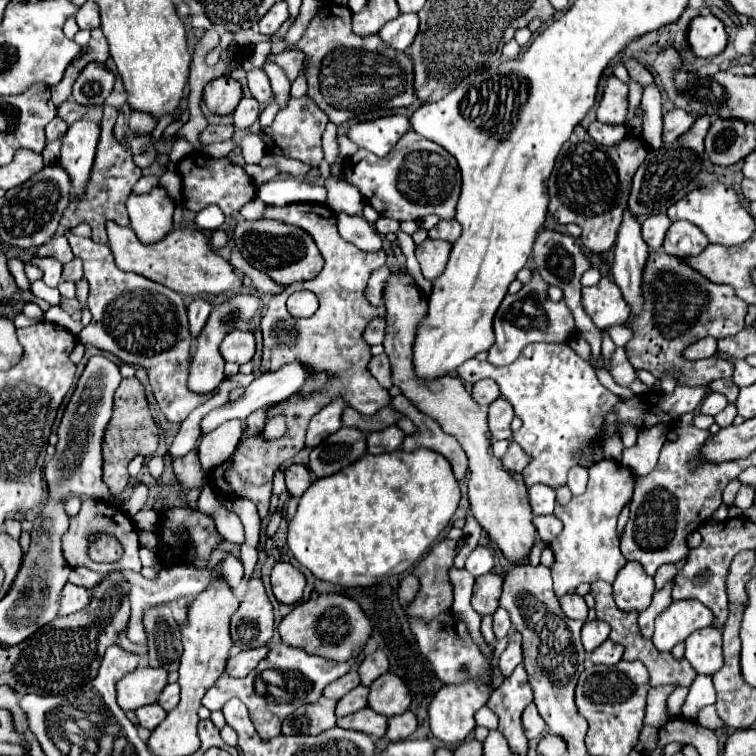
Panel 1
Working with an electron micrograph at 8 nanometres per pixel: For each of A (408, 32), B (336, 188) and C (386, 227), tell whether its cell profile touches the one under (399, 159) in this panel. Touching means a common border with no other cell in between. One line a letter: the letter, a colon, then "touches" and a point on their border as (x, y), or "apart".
A: apart
B: touches (354, 185)
C: touches (390, 218)

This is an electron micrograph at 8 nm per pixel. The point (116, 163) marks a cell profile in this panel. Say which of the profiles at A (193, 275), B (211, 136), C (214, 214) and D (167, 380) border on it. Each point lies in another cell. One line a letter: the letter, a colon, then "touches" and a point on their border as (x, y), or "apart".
A: touches (116, 223)
B: apart
C: apart
D: touches (97, 241)

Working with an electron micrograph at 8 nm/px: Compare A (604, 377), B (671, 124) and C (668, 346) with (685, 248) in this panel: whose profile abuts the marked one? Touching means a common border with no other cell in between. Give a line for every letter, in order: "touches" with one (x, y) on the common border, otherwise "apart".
A: apart
B: apart
C: touches (673, 254)

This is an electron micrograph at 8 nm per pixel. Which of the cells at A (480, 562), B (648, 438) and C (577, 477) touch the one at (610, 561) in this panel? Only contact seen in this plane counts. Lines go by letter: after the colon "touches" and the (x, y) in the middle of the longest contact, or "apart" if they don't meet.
A: apart
B: touches (628, 469)
C: touches (586, 484)

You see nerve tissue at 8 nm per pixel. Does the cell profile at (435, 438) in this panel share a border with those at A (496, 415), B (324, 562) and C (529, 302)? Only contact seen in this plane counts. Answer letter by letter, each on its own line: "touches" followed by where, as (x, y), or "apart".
A: apart
B: touches (435, 452)
C: apart

